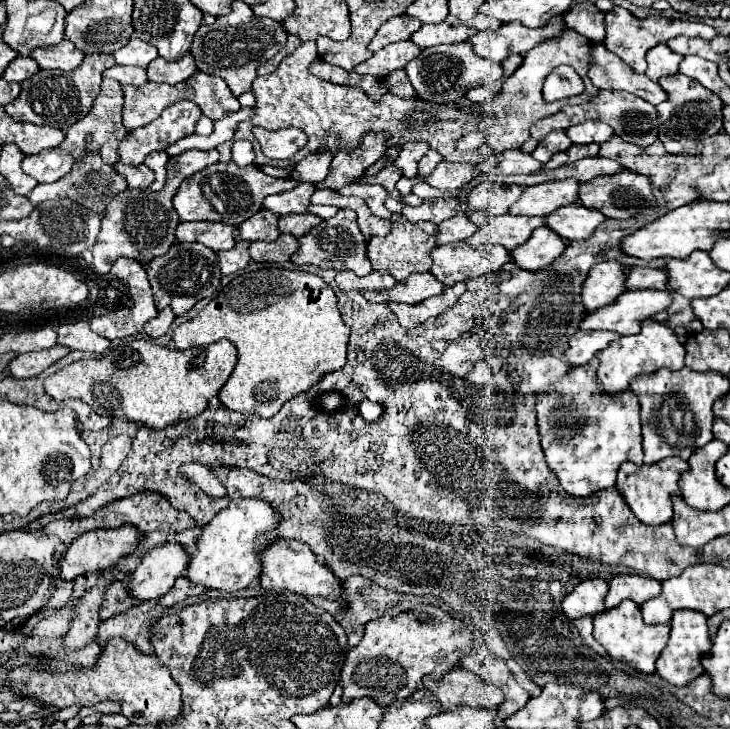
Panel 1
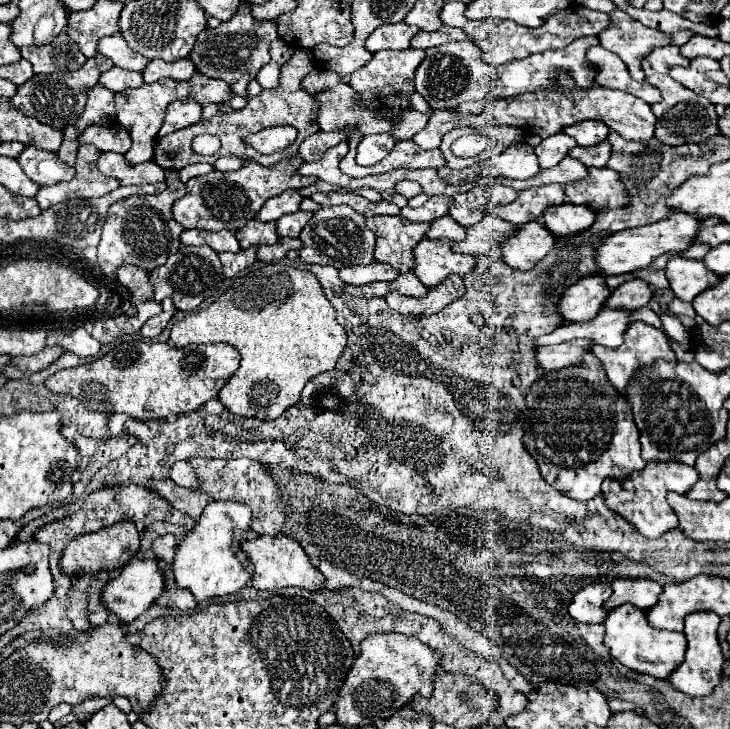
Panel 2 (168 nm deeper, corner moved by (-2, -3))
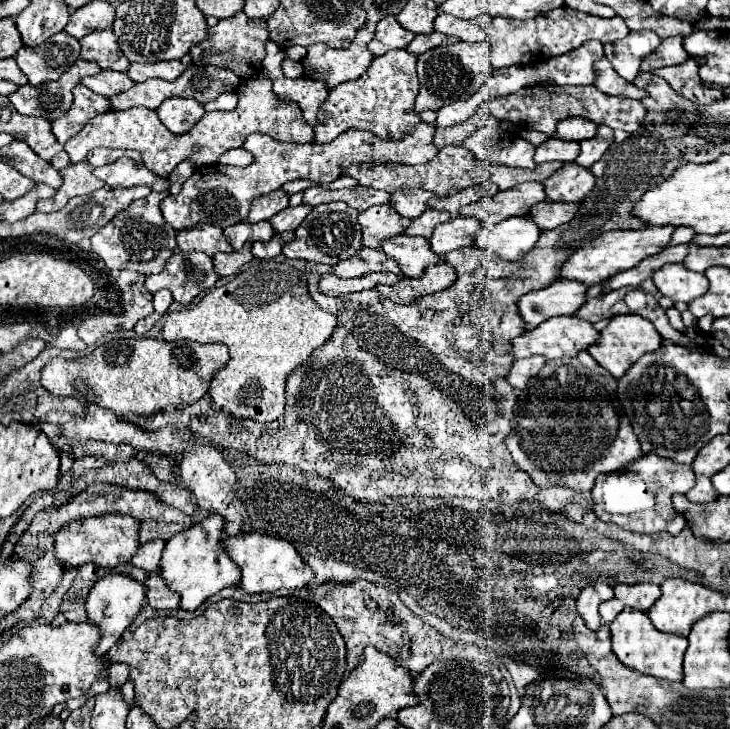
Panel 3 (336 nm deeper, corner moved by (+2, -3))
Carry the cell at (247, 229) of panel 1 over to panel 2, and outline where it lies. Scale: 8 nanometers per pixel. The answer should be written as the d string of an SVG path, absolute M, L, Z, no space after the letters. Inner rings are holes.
M252 219L252 223L246 223L236 231L236 239L242 249L248 249L252 245L274 245L278 241L276 223L260 223L258 219Z

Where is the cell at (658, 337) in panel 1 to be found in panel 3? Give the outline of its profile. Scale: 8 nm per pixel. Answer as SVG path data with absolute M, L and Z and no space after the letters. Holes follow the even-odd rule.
M628 313L628 315L616 315L610 319L610 323L600 331L600 337L596 343L592 343L588 347L588 353L606 369L610 371L616 379L620 379L620 375L624 375L624 371L636 363L636 359L640 359L640 355L644 353L652 353L656 351L656 347L660 347L660 333L652 327L652 323L648 323L648 319L636 315L636 313Z

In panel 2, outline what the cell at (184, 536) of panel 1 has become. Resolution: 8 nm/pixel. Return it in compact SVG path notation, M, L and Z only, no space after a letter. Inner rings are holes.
M162 535L152 543L152 555L158 557L160 561L172 565L174 555L176 555L176 545L178 545L178 539L174 535Z

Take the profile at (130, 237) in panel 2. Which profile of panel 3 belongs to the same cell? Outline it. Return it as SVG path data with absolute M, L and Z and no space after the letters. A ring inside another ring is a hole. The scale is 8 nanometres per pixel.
M168 191L150 193L148 197L138 199L136 203L132 203L132 207L128 207L128 211L122 211L120 217L112 219L112 223L108 223L91 237L91 250L103 260L108 269L130 269L144 275L162 271L164 263L176 249L176 231L160 215L160 201L166 195Z

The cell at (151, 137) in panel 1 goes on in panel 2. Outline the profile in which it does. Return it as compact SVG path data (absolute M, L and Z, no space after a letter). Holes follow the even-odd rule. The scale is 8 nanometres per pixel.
M192 99L170 103L166 109L164 123L158 131L158 137L164 137L168 133L174 133L178 129L184 129L184 127L200 121L200 115L202 115L202 107L198 103L194 103Z

